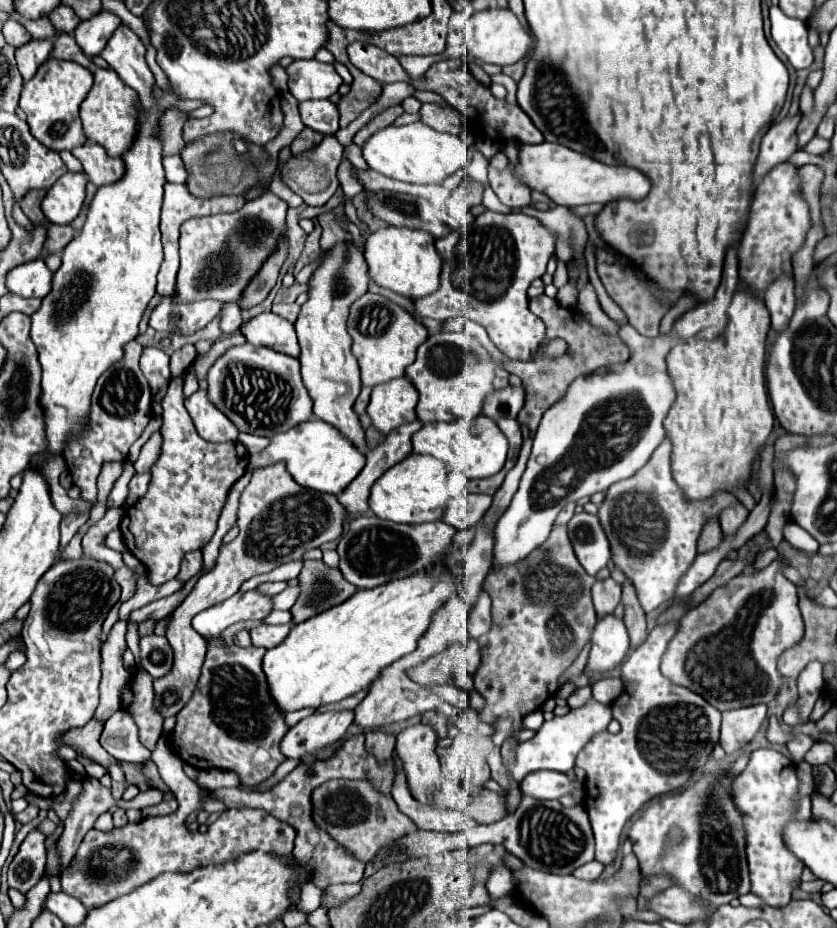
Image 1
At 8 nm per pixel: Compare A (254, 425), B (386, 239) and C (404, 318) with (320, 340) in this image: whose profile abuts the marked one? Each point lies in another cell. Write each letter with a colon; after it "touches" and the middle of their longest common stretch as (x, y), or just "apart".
A: touches (305, 387)
B: touches (365, 262)
C: touches (351, 337)

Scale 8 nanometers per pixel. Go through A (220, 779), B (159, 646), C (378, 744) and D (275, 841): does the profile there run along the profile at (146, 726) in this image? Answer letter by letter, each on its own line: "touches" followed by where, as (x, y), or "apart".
A: apart
B: touches (147, 674)
C: apart
D: touches (156, 744)

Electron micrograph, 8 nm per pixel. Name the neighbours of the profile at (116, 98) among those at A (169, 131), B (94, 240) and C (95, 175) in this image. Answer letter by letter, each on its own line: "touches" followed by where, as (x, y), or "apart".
A: apart
B: touches (135, 106)
C: touches (104, 149)

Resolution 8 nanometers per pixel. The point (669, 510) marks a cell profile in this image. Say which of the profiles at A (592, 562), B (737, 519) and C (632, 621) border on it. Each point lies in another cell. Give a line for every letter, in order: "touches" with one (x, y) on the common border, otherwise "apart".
A: touches (605, 535)
B: touches (727, 508)
C: touches (636, 595)

